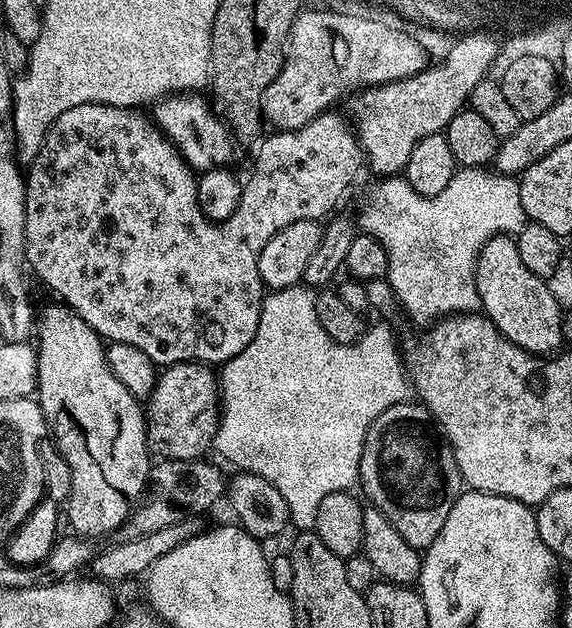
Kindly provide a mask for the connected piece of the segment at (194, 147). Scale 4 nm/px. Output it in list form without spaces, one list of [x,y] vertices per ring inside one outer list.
[[[198,92],[171,94],[152,106],[154,125],[165,134],[166,139],[178,149],[178,155],[191,171],[201,172],[226,166],[226,146],[235,144],[236,138],[217,113],[210,111],[208,103]]]

